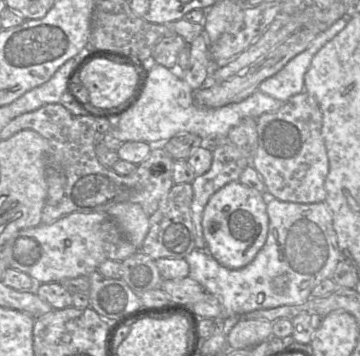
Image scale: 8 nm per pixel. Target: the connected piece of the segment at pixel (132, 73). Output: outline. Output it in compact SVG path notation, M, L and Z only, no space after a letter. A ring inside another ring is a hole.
M97 58L79 74L88 91L94 111L119 104L134 93L141 79L140 71L132 65Z

